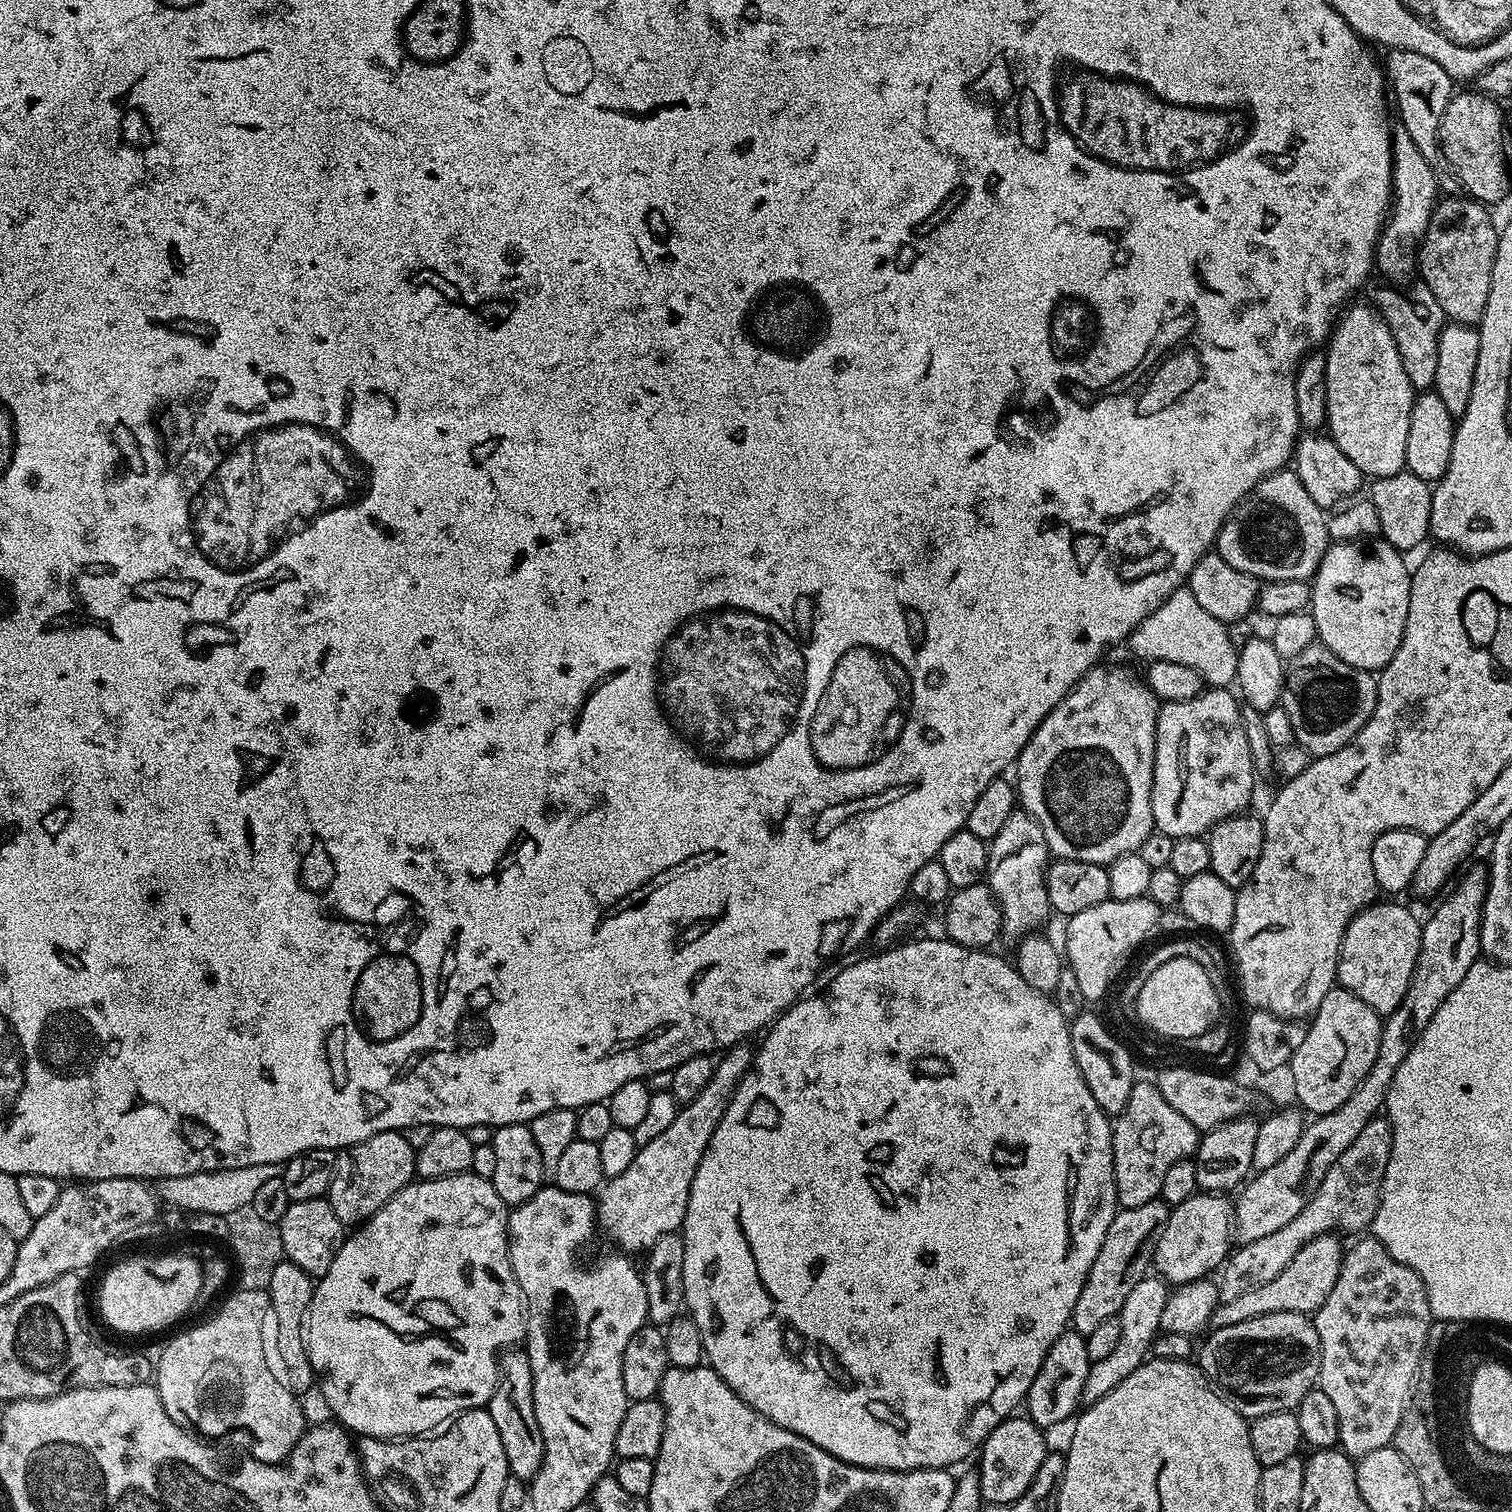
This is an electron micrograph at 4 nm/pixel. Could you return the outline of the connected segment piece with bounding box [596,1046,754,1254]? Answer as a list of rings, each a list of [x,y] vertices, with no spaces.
[[[737,1046],[729,1048],[715,1061],[712,1081],[688,1104],[683,1105],[674,1118],[674,1126],[636,1149],[634,1162],[622,1174],[611,1177],[599,1189],[596,1200],[596,1223],[608,1228],[608,1236],[625,1253],[647,1253],[662,1238],[662,1234],[680,1232],[686,1218],[686,1202],[690,1202],[690,1186],[694,1182],[694,1170],[706,1154],[718,1122],[722,1122],[729,1100],[749,1068],[754,1064],[753,1049]]]

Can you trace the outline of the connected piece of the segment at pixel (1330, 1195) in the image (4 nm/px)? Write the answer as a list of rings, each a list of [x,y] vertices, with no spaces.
[[[1373,1118],[1338,1157],[1338,1162],[1330,1166],[1326,1178],[1322,1178],[1322,1186],[1318,1186],[1314,1198],[1306,1202],[1302,1214],[1298,1214],[1294,1222],[1286,1222],[1282,1230],[1274,1230],[1274,1234],[1266,1234],[1266,1238],[1258,1238],[1258,1242],[1240,1244],[1224,1261],[1218,1272],[1221,1301],[1233,1300],[1238,1298],[1238,1294],[1246,1294],[1266,1282],[1274,1282],[1274,1278],[1290,1266],[1294,1254],[1314,1238],[1344,1232],[1363,1233],[1378,1210],[1380,1187],[1386,1174],[1386,1162],[1390,1162],[1391,1149],[1391,1124],[1387,1119]]]

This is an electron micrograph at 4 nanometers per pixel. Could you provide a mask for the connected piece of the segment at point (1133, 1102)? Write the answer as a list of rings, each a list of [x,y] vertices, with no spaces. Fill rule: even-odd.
[[[1137,1082],[1130,1090],[1130,1102],[1115,1117],[1112,1126],[1112,1153],[1114,1154],[1114,1182],[1116,1183],[1116,1203],[1120,1208],[1146,1206],[1146,1202],[1157,1199],[1162,1190],[1162,1182],[1166,1182],[1166,1174],[1174,1162],[1195,1157],[1196,1147],[1200,1145],[1201,1133],[1182,1118],[1166,1098],[1156,1088],[1155,1083]]]

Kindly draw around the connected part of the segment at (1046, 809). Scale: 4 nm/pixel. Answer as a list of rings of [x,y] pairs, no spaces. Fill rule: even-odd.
[[[1097,666],[1089,670],[1079,682],[1069,690],[1066,698],[1050,710],[1050,714],[1034,730],[1030,742],[1020,751],[1020,759],[1014,765],[1016,772],[1016,792],[1020,795],[1019,807],[1031,814],[1042,826],[1042,834],[1048,843],[1048,851],[1053,857],[1061,860],[1077,860],[1091,864],[1109,865],[1118,858],[1131,852],[1139,852],[1142,842],[1154,830],[1152,823],[1152,779],[1154,778],[1154,750],[1156,749],[1156,723],[1162,704],[1155,694],[1148,689],[1139,675],[1135,676],[1128,668],[1104,668]]]

